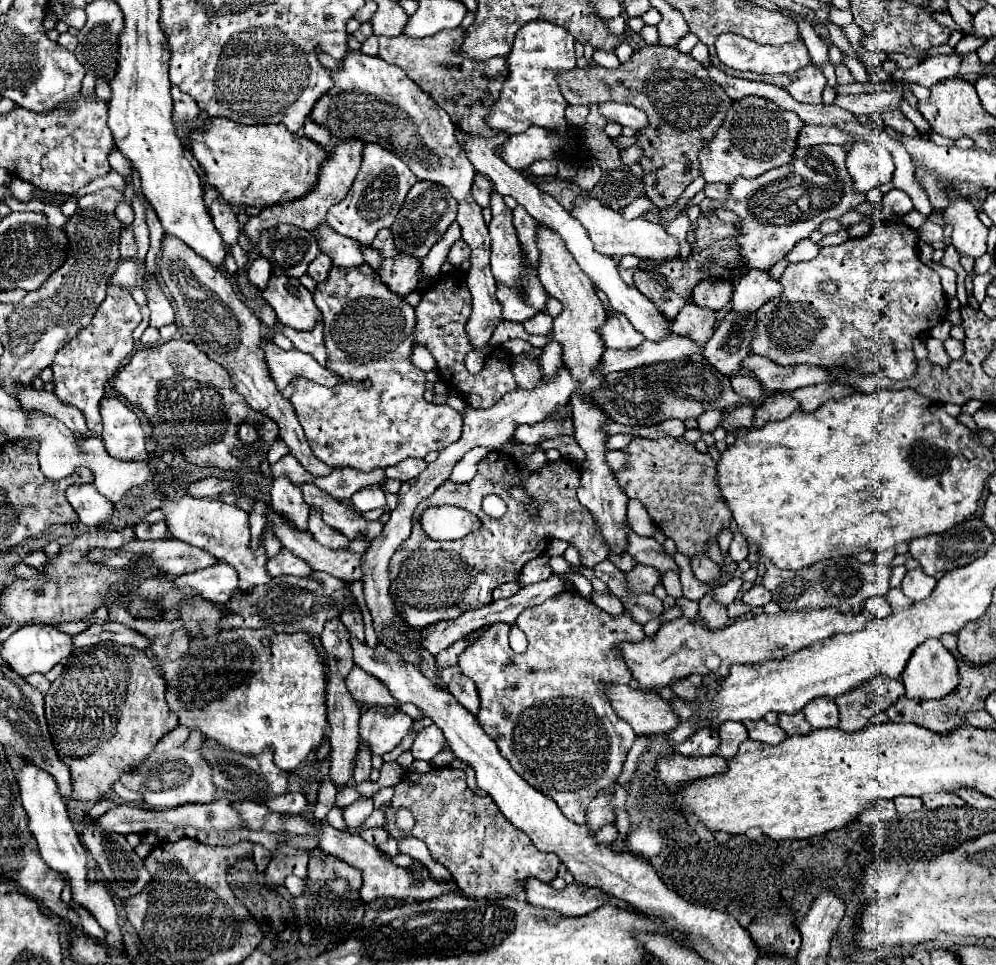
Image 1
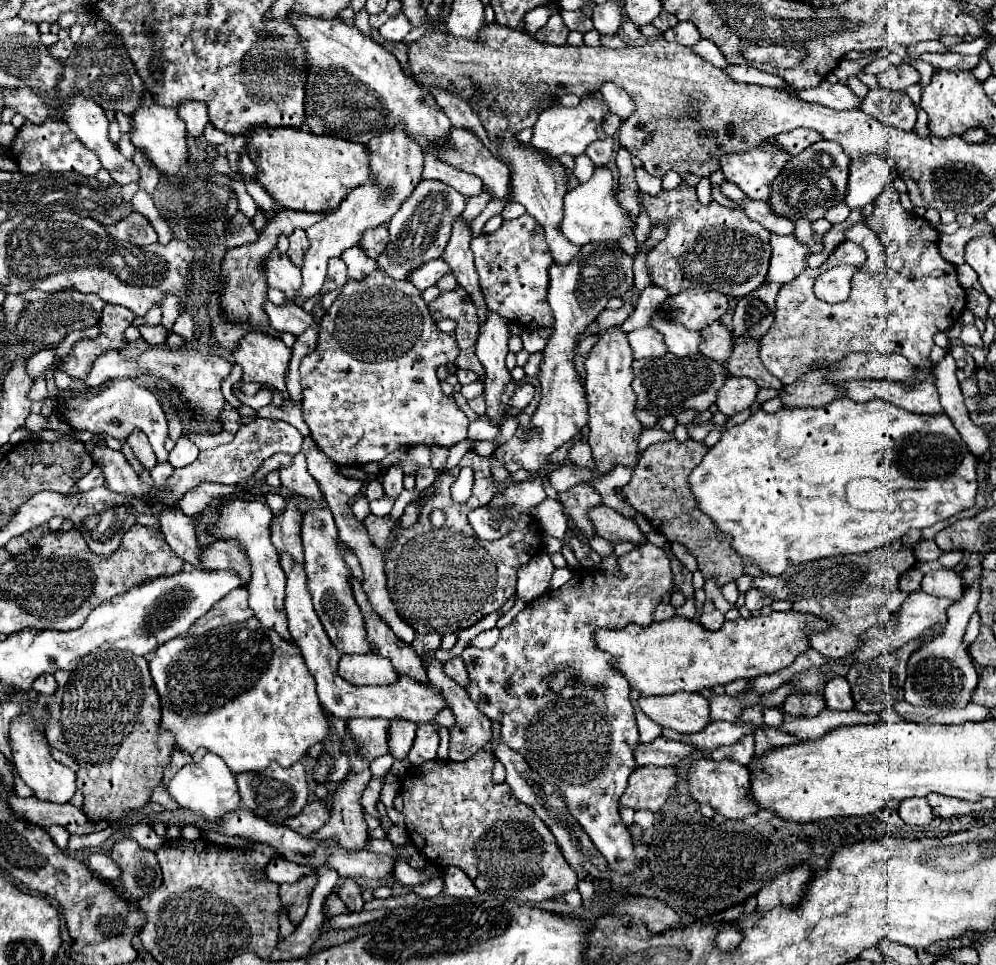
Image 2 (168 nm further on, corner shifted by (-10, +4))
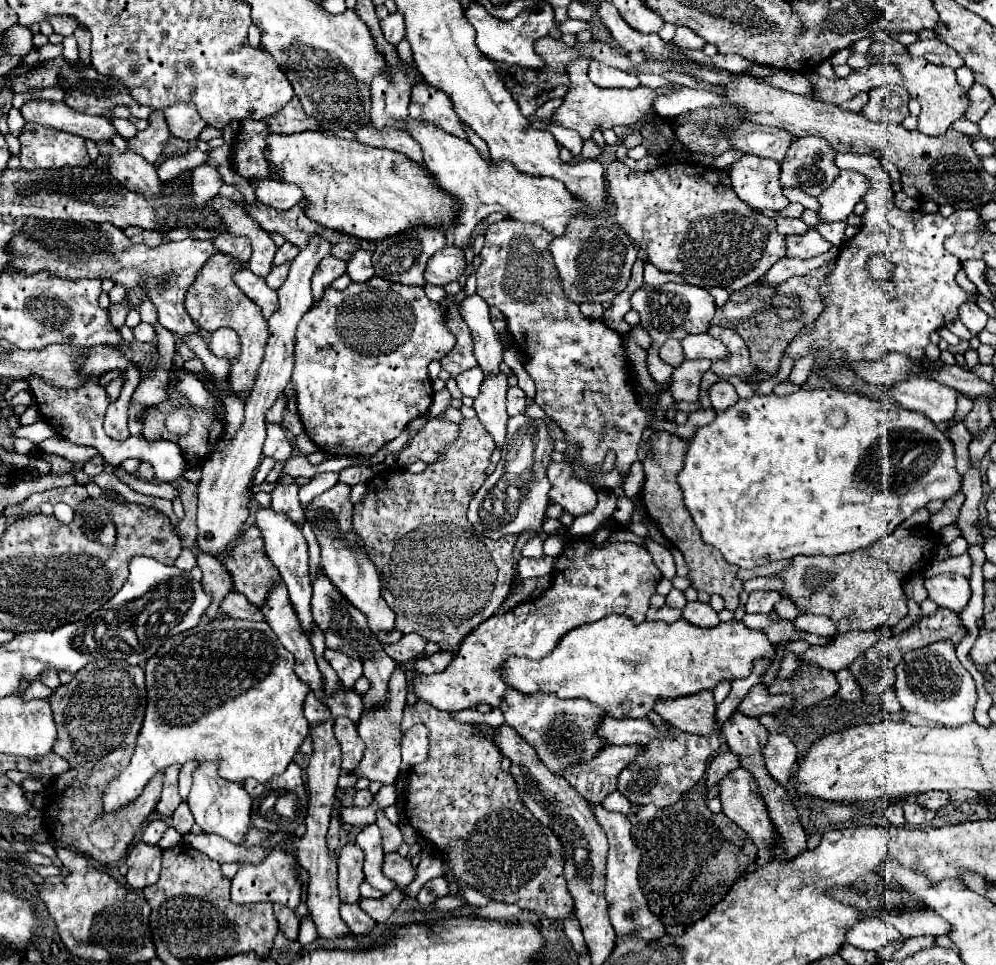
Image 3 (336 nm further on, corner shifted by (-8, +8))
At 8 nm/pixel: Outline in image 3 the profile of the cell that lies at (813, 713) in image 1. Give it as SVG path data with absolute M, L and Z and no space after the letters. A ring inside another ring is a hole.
M839 670L839 672L837 672L837 680L839 680L839 684L841 684L839 696L841 696L843 700L857 702L857 700L863 698L863 692L861 692L859 684L857 684L855 676L853 676L849 670Z

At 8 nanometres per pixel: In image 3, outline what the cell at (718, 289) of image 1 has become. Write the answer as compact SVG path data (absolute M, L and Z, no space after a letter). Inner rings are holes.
M667 282L663 286L647 286L643 284L641 288L637 288L631 298L631 308L641 316L641 326L645 328L645 332L651 336L653 346L651 350L657 350L657 344L665 342L667 338L677 338L683 340L687 334L703 334L709 330L709 322L715 316L715 304L713 304L713 296L699 286L691 286L691 284L675 284L675 282Z

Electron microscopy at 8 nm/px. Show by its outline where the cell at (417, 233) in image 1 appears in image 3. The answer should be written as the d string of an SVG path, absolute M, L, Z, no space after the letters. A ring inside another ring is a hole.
M415 228L407 234L379 240L377 248L373 252L375 274L389 282L399 282L399 284L409 284L409 286L425 286L425 280L423 280L425 264L443 246L445 246L445 232L433 230L433 228Z

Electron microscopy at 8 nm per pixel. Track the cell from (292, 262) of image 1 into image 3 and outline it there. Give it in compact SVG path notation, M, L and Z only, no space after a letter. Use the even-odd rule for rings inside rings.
M285 242L285 244L277 250L277 254L275 254L275 258L273 258L273 266L279 266L279 264L283 264L283 262L287 262L287 260L293 260L297 254L299 254L299 248L295 248L293 244Z

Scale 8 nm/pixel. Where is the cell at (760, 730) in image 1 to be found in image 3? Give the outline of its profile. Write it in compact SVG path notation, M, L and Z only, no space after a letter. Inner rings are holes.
M769 734L769 742L763 750L769 774L777 784L787 788L793 766L797 762L797 748L785 734Z

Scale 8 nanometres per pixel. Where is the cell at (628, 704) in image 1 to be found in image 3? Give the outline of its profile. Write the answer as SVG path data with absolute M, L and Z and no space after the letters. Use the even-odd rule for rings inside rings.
M697 692L693 696L681 696L681 698L673 698L673 700L657 700L655 708L653 708L663 720L667 720L669 724L675 724L679 730L689 732L689 734L719 734L719 724L717 724L717 704L713 700L713 692Z

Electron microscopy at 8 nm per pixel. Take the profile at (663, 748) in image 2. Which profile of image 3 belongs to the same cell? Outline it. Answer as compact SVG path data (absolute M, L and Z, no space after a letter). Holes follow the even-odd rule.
M609 746L603 748L593 760L557 772L575 788L589 804L601 804L611 792L617 790L619 772L629 766L641 752L637 746Z

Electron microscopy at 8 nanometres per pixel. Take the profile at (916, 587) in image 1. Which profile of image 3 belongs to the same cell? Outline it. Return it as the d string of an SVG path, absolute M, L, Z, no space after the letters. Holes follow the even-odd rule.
M939 574L925 580L925 588L929 598L937 602L941 608L949 608L961 614L971 598L969 580L961 574Z

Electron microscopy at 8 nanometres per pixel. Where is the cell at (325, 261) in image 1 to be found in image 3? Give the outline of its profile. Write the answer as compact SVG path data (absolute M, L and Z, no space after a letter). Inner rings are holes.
M325 256L319 266L315 268L315 274L313 274L313 280L311 280L311 290L313 290L313 296L315 300L321 296L321 292L331 286L333 280L337 280L341 274L345 274L347 270L347 264L343 260L337 260L333 256Z

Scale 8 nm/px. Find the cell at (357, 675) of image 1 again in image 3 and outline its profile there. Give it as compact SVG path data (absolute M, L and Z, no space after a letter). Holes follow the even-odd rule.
M325 650L325 660L331 664L331 668L337 672L341 684L345 688L353 688L353 684L357 682L357 678L361 678L363 674L363 666L361 666L361 660L357 658L349 658L337 650Z

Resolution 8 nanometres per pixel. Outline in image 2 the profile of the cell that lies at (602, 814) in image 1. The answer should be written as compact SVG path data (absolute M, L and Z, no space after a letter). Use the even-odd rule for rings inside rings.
M657 766L637 768L631 774L629 784L619 800L619 808L657 812L663 808L669 790L675 786L675 782L677 782L675 768Z

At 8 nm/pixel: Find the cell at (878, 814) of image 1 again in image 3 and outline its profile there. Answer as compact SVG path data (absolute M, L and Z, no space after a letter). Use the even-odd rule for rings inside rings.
M895 802L889 804L885 808L885 816L893 826L905 826L905 818L903 818L903 802Z

